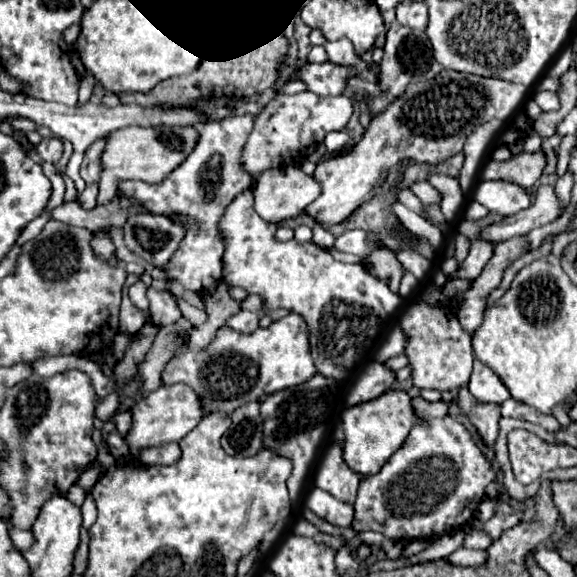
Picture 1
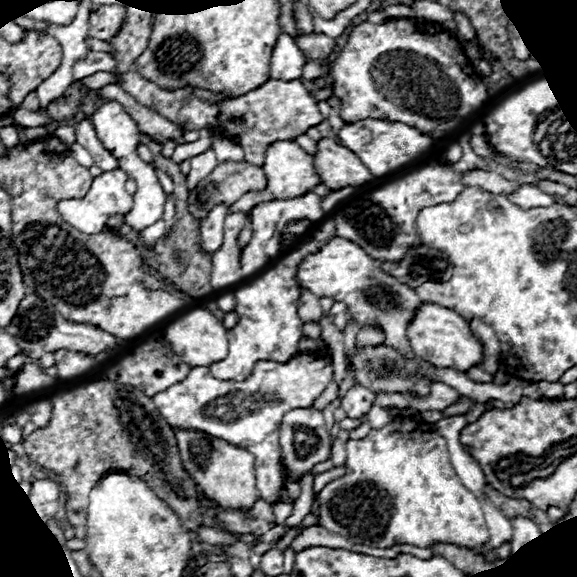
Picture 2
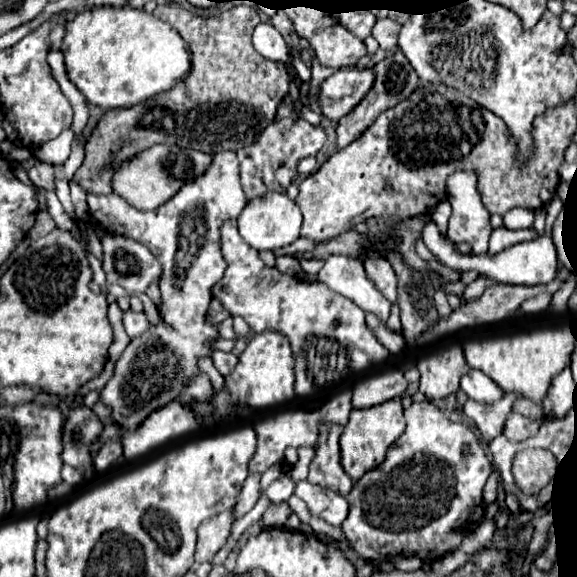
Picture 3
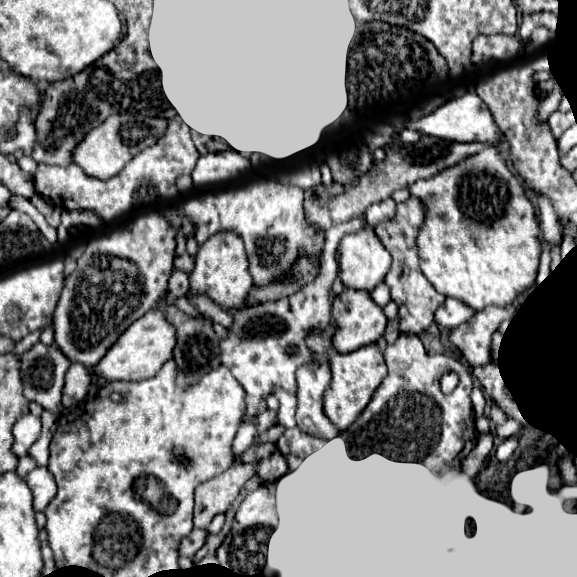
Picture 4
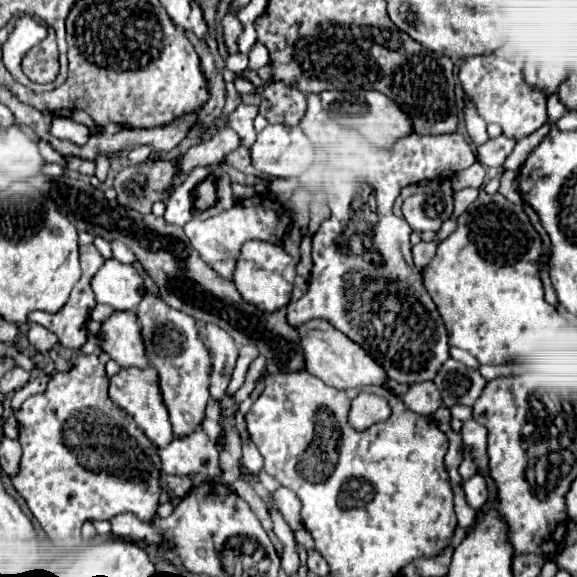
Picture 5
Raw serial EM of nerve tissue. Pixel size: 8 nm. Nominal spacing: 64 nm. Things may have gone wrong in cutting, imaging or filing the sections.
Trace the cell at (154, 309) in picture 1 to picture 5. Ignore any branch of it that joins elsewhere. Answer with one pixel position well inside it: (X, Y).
(423, 253)

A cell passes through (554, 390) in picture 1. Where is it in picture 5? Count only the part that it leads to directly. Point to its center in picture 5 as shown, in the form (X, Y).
(20, 254)

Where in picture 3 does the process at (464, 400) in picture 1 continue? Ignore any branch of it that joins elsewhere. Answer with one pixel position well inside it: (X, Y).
(490, 420)

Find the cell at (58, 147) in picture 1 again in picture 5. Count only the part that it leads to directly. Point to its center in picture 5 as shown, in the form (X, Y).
(492, 154)

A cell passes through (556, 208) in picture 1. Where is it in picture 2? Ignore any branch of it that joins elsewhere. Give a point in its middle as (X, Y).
(148, 120)

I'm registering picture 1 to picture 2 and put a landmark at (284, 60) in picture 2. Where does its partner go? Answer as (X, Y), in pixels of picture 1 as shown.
(486, 381)

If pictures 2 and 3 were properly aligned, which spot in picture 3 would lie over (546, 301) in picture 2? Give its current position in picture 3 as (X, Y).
(119, 502)

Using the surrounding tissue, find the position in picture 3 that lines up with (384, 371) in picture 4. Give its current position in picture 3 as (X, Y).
(402, 429)

